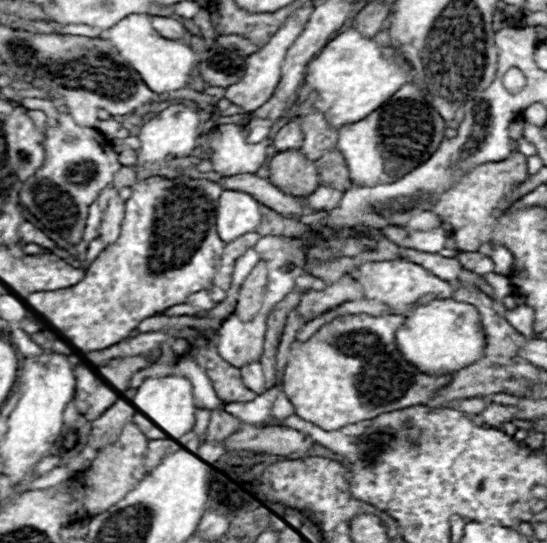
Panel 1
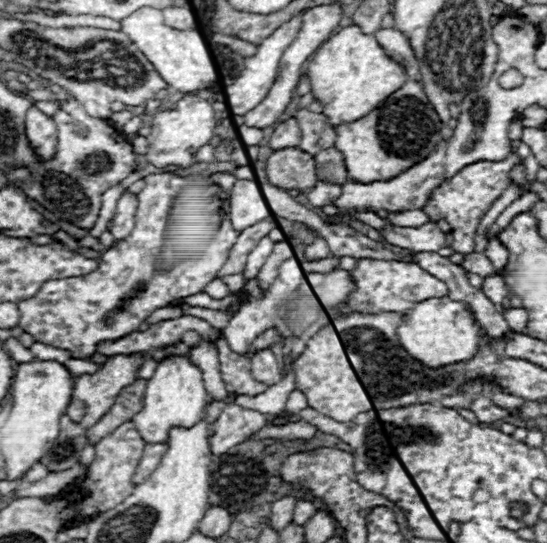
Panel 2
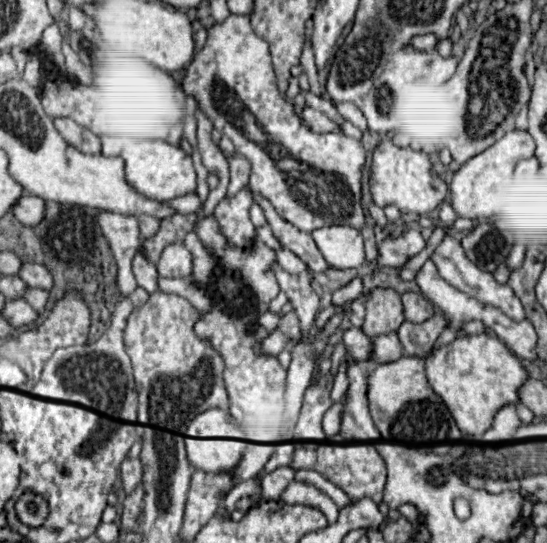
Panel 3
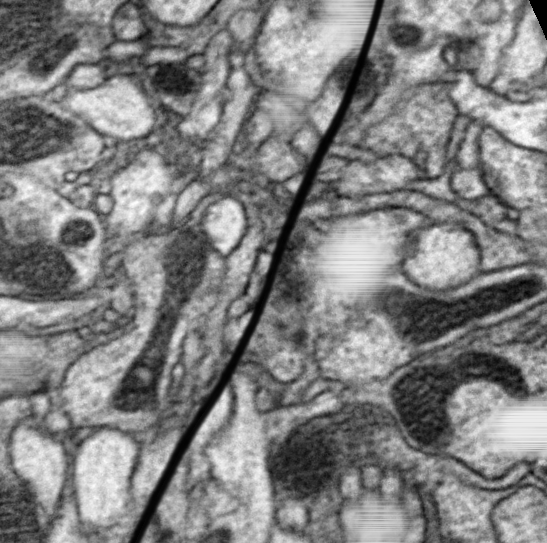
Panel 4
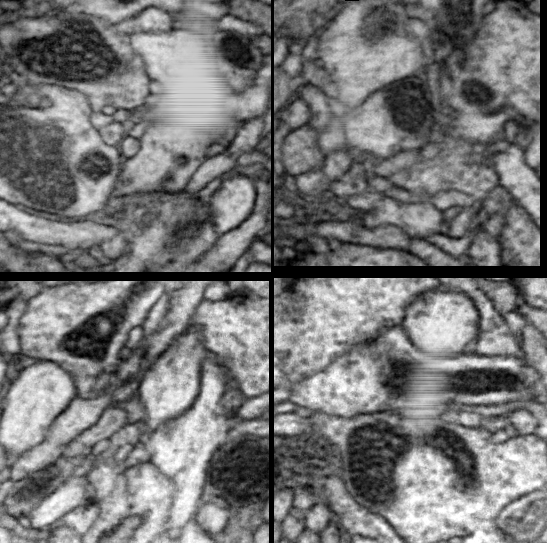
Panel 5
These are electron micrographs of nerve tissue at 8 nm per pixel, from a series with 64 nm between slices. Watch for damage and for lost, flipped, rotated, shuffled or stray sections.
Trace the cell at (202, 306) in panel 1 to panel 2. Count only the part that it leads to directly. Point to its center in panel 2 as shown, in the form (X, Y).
(218, 289)

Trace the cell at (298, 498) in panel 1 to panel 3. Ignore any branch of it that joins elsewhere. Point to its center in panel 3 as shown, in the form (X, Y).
(68, 323)

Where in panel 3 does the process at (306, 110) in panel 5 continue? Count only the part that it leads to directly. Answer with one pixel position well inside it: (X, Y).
(417, 310)

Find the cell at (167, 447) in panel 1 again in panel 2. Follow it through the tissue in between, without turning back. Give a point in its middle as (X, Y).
(151, 460)

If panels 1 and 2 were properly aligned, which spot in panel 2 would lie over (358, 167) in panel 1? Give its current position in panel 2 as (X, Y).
(354, 168)

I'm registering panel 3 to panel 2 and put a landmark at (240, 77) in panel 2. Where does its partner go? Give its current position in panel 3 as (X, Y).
(473, 262)

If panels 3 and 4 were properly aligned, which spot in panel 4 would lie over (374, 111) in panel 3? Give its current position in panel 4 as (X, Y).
(89, 240)

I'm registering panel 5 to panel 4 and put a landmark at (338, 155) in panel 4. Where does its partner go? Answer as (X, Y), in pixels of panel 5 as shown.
(376, 187)

